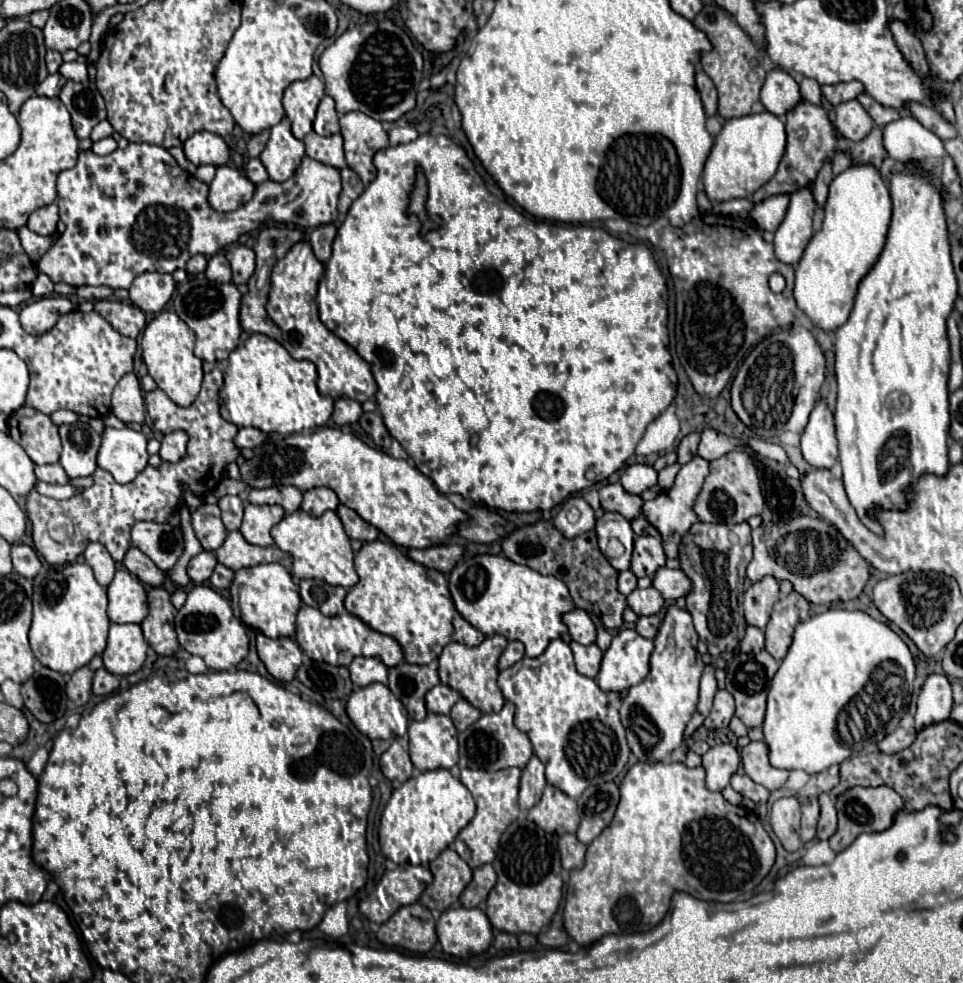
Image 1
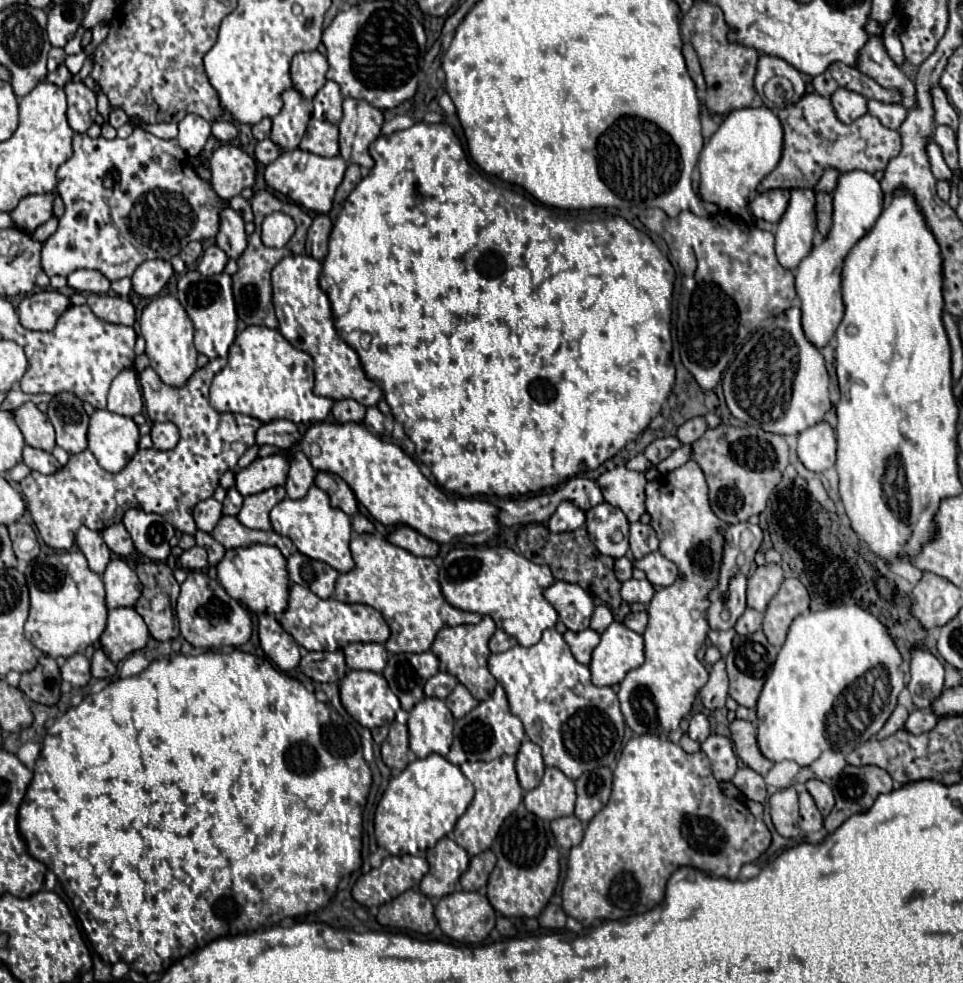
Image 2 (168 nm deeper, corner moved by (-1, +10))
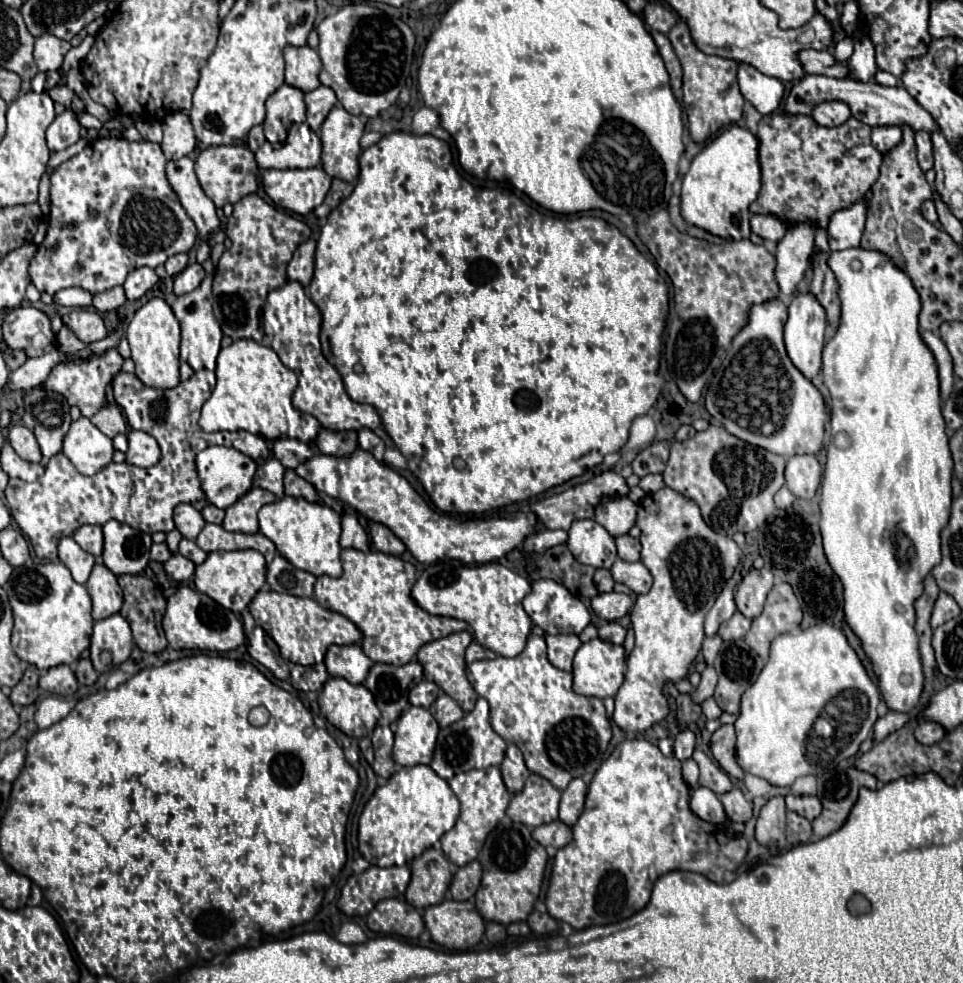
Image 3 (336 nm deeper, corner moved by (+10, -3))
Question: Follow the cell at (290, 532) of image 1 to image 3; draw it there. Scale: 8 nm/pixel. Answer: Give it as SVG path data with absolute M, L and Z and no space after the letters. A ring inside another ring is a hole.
M283 496L259 510L259 530L277 546L277 550L299 570L313 576L341 576L341 516L319 502Z

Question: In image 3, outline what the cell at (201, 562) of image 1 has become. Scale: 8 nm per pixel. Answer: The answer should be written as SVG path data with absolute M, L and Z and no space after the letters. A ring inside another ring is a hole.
M171 554L171 558L163 566L165 566L167 578L171 578L175 582L185 582L195 572L195 564L189 558L181 556L181 554Z

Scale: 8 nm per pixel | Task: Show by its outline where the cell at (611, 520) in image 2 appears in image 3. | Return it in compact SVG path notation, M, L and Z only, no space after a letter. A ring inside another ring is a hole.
M575 520L569 528L567 546L577 562L593 568L611 568L617 558L615 538L595 520Z

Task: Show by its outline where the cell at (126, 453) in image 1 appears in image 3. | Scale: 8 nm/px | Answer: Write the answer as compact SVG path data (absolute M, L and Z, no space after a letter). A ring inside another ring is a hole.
M81 416L79 420L71 422L61 452L81 474L93 476L111 462L113 444L89 418Z

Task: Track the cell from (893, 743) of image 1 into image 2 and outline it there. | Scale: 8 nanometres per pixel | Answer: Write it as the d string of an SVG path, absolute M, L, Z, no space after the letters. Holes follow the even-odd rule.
M914 709L910 713L910 717L906 719L904 723L904 729L912 735L920 735L920 733L926 733L930 731L934 725L936 725L938 717L932 713L932 711L922 711L922 709Z

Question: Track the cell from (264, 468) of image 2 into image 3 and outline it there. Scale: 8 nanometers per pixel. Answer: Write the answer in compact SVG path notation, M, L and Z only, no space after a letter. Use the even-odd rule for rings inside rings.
M209 446L201 450L195 458L195 466L197 476L201 478L201 490L205 494L205 502L217 508L227 508L233 502L237 502L237 498L241 498L253 486L253 476L257 470L257 464L249 456L227 446Z

